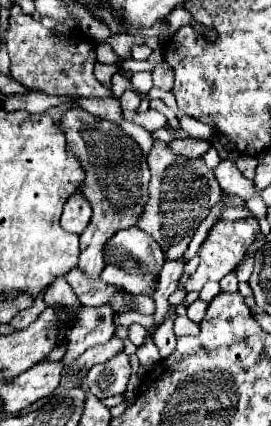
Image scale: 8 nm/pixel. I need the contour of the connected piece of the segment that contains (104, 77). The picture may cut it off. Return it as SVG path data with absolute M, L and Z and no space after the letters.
M96 62L94 65L94 75L102 83L103 85L106 85L108 89L110 89L110 93L113 95L113 91L111 89L111 79L112 76L117 72L117 68L115 65L109 65L109 64L102 64L99 62Z

